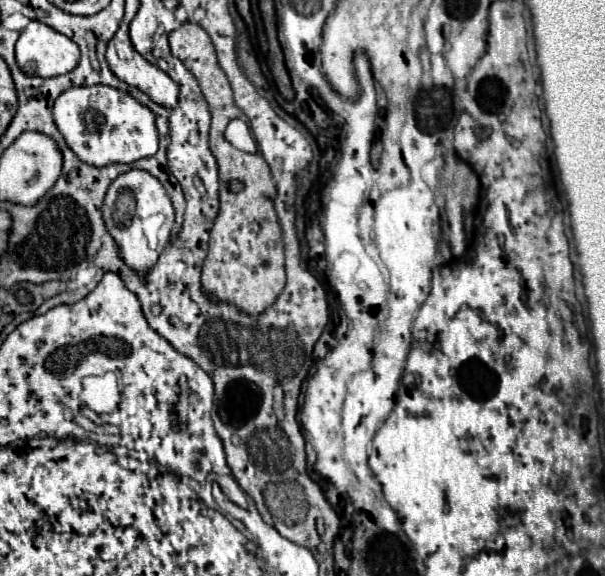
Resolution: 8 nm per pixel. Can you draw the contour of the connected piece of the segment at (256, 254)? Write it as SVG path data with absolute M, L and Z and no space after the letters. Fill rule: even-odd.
M271 207L271 215L263 215L263 221L257 217L249 219L249 227L241 225L243 237L251 237L255 243L229 243L229 231L219 231L213 227L211 229L211 241L209 241L209 253L203 265L201 273L201 289L203 293L213 301L213 303L229 303L235 305L239 311L247 315L261 315L273 301L281 295L285 287L285 269L283 269L283 243L279 235L279 223L275 209ZM269 217L269 221L265 219ZM223 237L223 239L221 239Z

